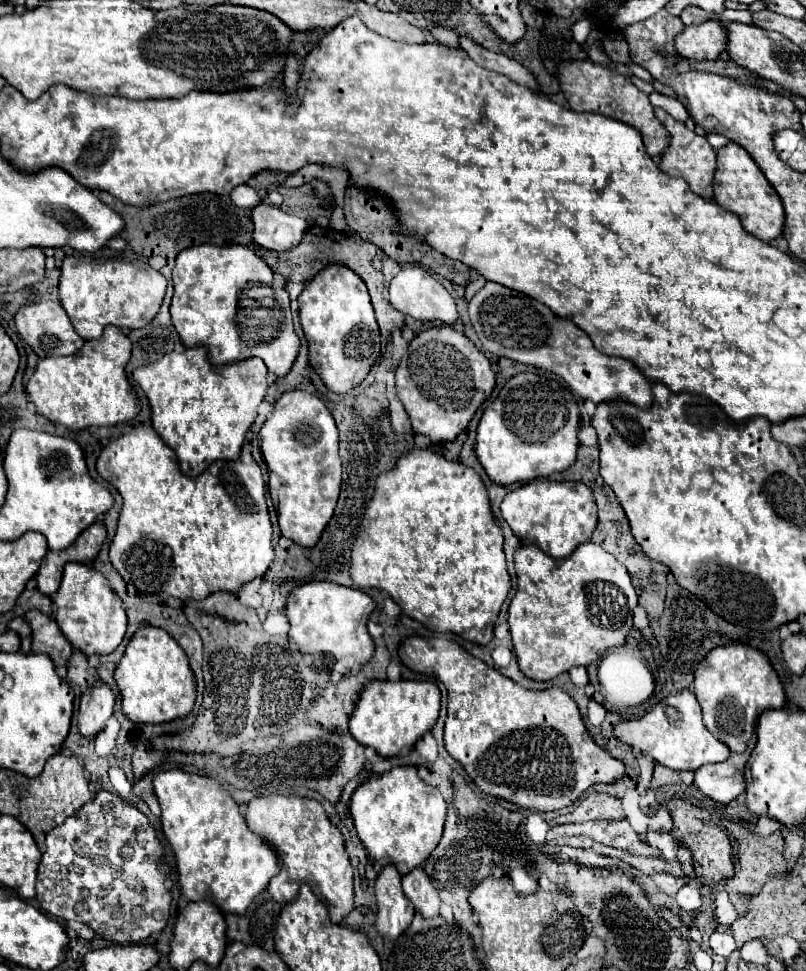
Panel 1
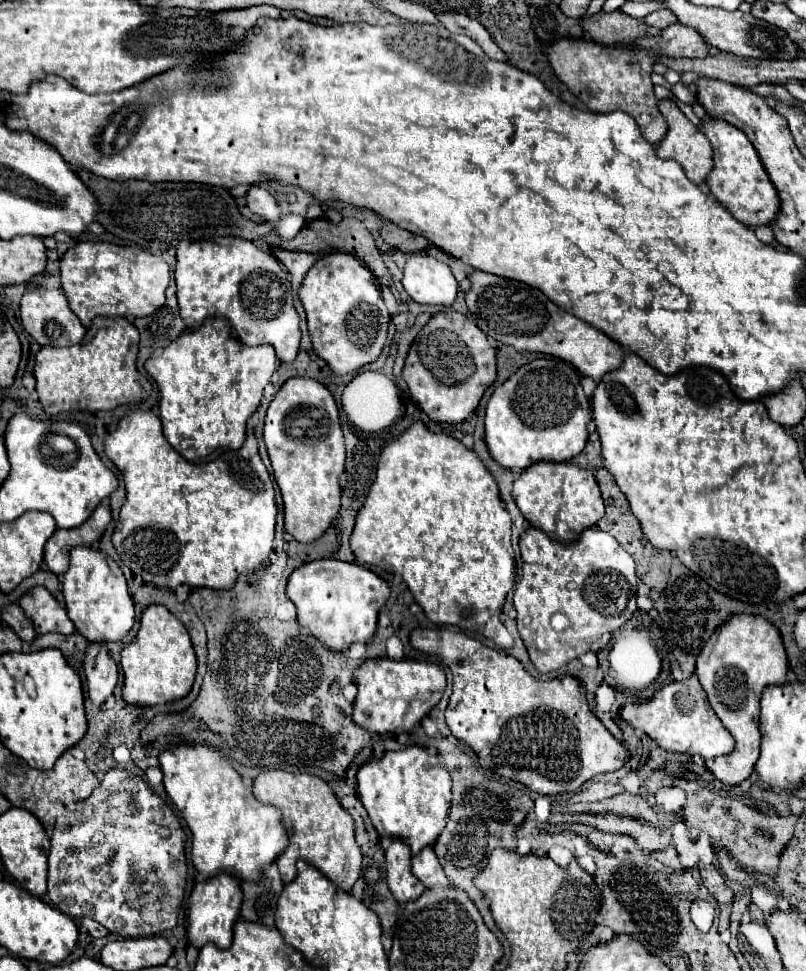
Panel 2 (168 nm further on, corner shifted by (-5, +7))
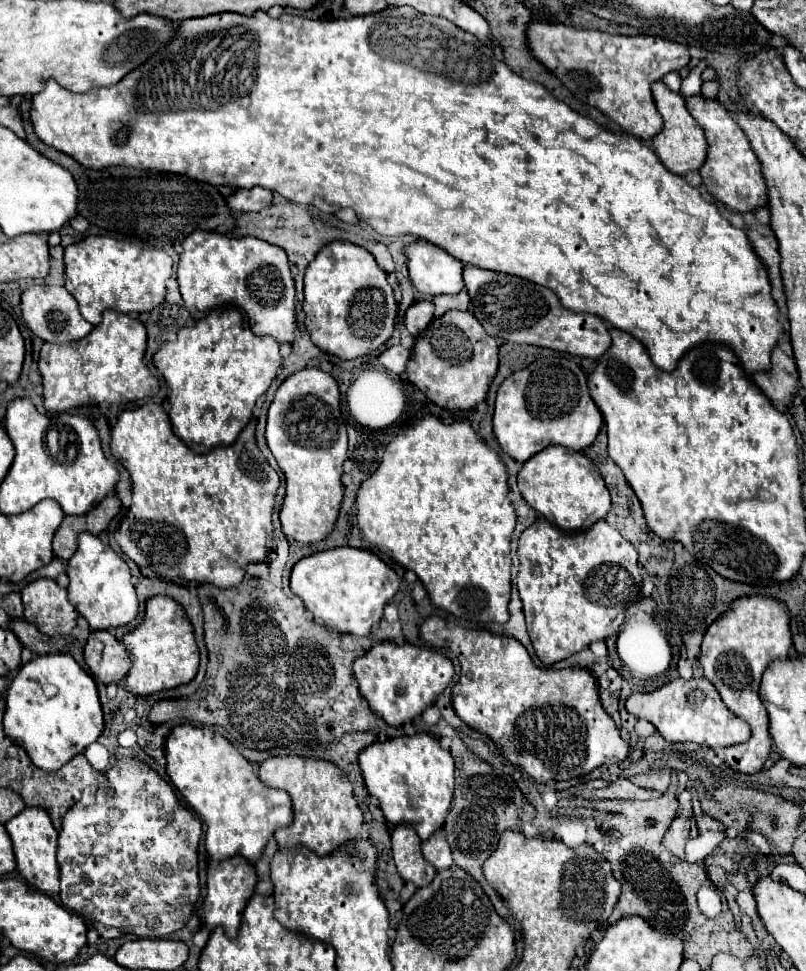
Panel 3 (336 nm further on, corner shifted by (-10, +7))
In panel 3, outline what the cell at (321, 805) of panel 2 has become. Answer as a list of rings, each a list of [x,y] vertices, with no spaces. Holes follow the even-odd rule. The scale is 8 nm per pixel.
[[[299,755],[269,757],[259,765],[259,779],[269,787],[285,789],[293,799],[291,825],[279,827],[275,833],[279,847],[301,843],[317,855],[329,855],[337,845],[361,835],[363,811],[355,801],[353,785],[347,775],[331,761]]]

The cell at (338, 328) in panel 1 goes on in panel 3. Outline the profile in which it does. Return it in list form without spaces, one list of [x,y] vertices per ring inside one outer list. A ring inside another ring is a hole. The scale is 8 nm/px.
[[[331,241],[305,271],[303,313],[307,333],[319,349],[341,359],[355,359],[369,355],[391,337],[397,303],[387,273],[365,247],[349,241]]]

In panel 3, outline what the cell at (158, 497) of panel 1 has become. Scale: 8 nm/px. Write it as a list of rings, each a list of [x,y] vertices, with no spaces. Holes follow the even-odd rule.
[[[151,401],[119,415],[111,433],[111,453],[129,471],[133,481],[133,503],[115,539],[121,551],[139,567],[147,567],[171,581],[177,577],[227,589],[241,583],[247,563],[267,559],[267,527],[273,527],[271,515],[279,489],[279,475],[257,447],[255,421],[239,433],[233,445],[197,455],[173,433],[167,411]]]

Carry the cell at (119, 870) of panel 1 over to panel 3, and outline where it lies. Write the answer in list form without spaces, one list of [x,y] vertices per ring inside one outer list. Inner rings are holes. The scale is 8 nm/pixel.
[[[121,757],[107,773],[107,787],[105,791],[99,791],[93,799],[91,805],[81,807],[79,803],[75,803],[63,817],[63,827],[59,831],[59,849],[57,849],[57,861],[61,867],[61,903],[71,909],[73,913],[79,913],[83,919],[91,919],[91,921],[99,921],[107,927],[117,927],[123,933],[133,933],[137,937],[163,937],[169,933],[179,931],[181,927],[185,927],[185,923],[191,917],[191,911],[201,895],[201,887],[199,887],[199,875],[197,875],[197,849],[199,849],[199,841],[203,835],[203,825],[201,819],[191,813],[185,805],[179,803],[173,787],[161,779],[147,763],[135,759],[135,757]]]

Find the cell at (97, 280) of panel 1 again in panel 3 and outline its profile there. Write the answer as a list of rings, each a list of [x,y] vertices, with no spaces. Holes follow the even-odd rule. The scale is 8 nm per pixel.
[[[90,235],[65,247],[65,287],[77,299],[81,315],[91,323],[101,323],[105,309],[121,313],[151,311],[165,299],[165,283],[171,277],[171,257],[154,247],[143,247],[110,236]]]

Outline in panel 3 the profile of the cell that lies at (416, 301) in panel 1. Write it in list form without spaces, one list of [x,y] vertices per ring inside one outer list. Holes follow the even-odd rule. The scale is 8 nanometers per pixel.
[[[417,239],[415,243],[409,243],[403,253],[407,257],[409,279],[425,299],[443,293],[453,295],[463,289],[463,263],[445,253],[445,249]]]

